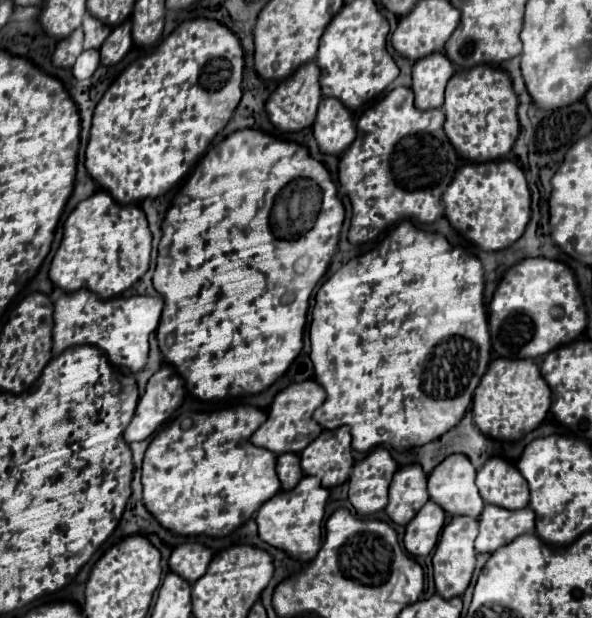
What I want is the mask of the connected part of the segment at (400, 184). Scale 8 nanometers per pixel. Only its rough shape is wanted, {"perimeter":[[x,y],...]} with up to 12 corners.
{"perimeter":[[395,87],[341,155],[349,241],[443,215],[457,151]]}

